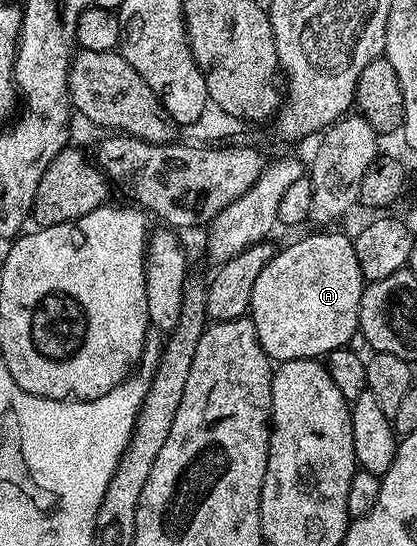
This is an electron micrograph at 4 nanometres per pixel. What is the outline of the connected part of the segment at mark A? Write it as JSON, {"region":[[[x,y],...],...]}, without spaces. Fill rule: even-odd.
{"region":[[[314,231],[311,237],[302,237],[287,249],[279,248],[272,260],[260,271],[256,287],[252,287],[249,318],[256,327],[260,345],[271,362],[281,363],[296,359],[322,359],[334,349],[347,348],[354,332],[358,331],[358,312],[364,288],[360,263],[356,263],[354,242],[342,233]]]}

